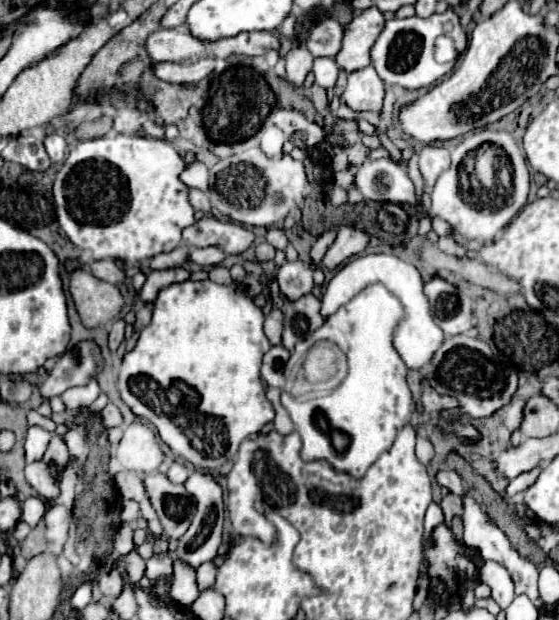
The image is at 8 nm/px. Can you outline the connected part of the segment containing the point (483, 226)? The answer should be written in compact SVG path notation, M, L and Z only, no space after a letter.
M485 131L483 133L477 133L477 135L471 135L471 137L465 137L451 153L451 167L439 175L433 191L431 191L431 209L429 213L435 215L435 217L441 217L443 221L447 221L451 225L451 229L455 233L459 233L463 239L479 239L483 243L489 243L495 239L495 235L521 211L521 207L527 203L527 195L529 195L529 187L531 187L531 175L529 175L529 165L527 165L527 159L523 157L521 149L519 149L519 159L517 161L511 161L513 163L513 195L511 195L511 201L507 203L507 207L501 207L501 209L495 209L495 211L489 211L489 209L475 209L471 207L469 203L465 203L459 195L459 189L457 189L457 167L461 163L461 159L473 151L475 147L479 147L481 143L485 143Z

